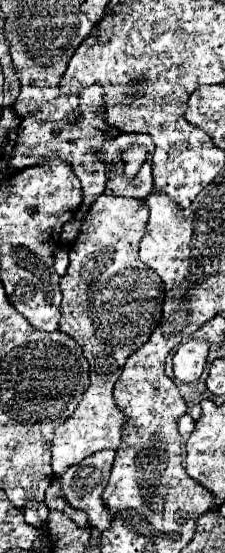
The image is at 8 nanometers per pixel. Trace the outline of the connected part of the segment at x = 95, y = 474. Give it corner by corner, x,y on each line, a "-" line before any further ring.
111,449
99,451
99,453
91,455
91,457
87,457
83,463
69,467
69,471
57,479
61,483
61,495
67,499
73,508
87,513
91,527
95,527
99,531
109,529
111,521
113,521
113,515
109,513
109,509
105,507
103,497
101,497
101,493
103,493
103,489
105,489
105,485
109,481
113,457
115,457
115,451
111,451

